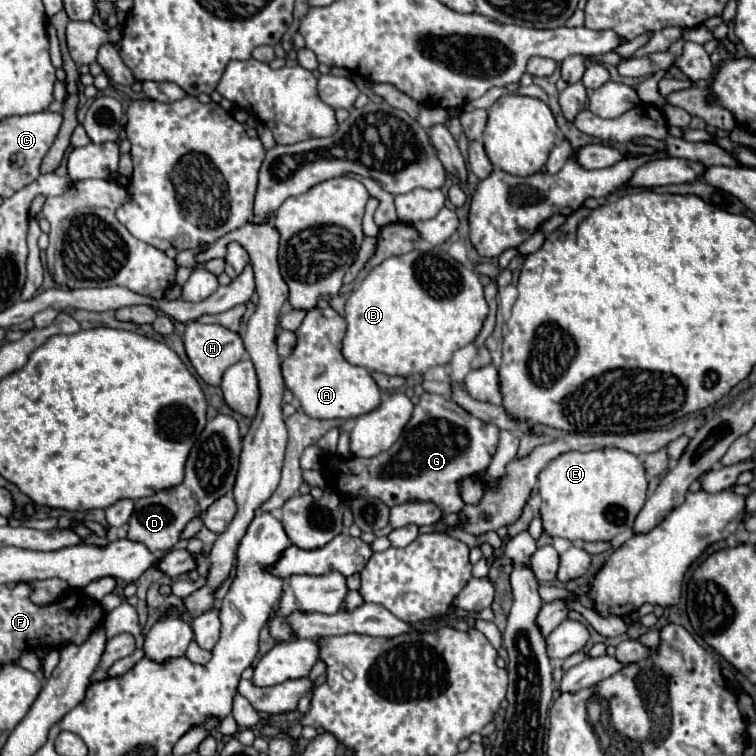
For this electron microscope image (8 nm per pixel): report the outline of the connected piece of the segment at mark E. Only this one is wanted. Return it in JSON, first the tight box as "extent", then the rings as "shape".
{"extent":[538,449,646,541],"shape":[[[598,449],[598,451],[568,451],[552,459],[538,475],[538,489],[542,497],[542,523],[544,531],[552,537],[580,539],[580,541],[612,541],[616,535],[632,529],[632,523],[646,501],[646,471],[634,453],[622,449]]]}

